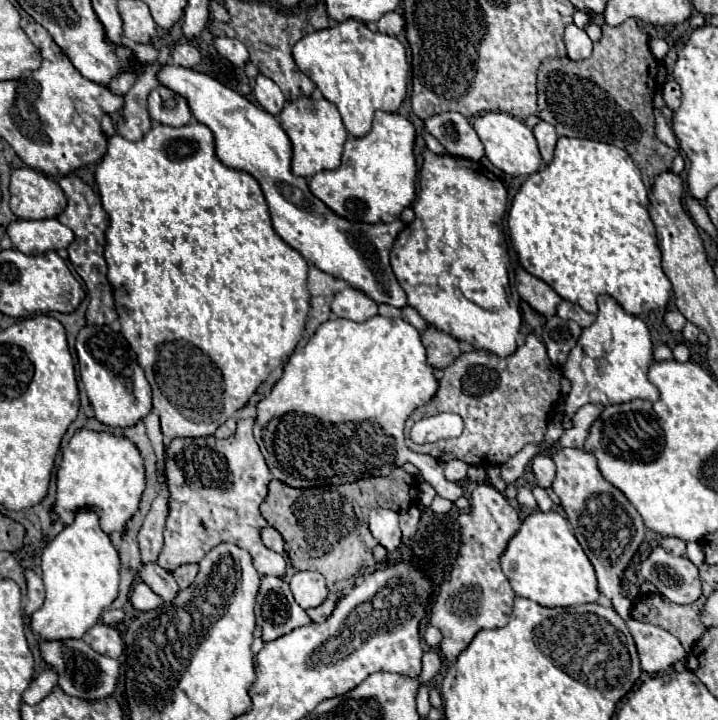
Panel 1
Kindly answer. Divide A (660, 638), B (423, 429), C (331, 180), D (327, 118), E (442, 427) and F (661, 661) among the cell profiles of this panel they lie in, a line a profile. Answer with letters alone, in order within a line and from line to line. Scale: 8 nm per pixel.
A F
B E
C
D

